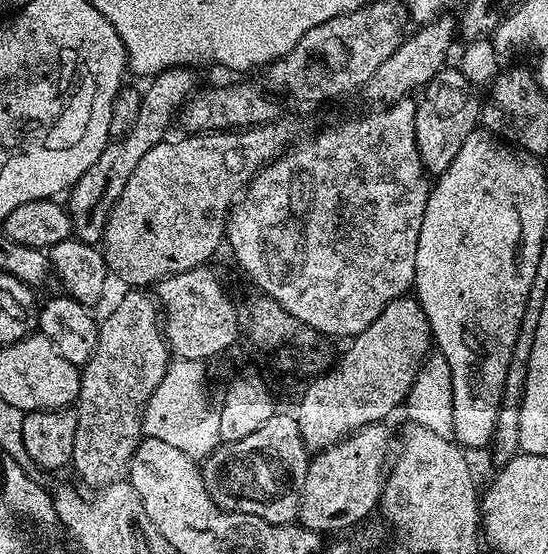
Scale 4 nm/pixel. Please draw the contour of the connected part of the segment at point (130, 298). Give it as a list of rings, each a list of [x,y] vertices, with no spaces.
[[[130,288],[127,294],[111,308],[98,323],[98,339],[96,352],[81,367],[82,387],[78,393],[76,409],[76,444],[72,470],[78,473],[78,478],[86,486],[101,488],[111,486],[127,473],[130,457],[136,452],[138,443],[142,441],[142,411],[146,402],[156,392],[160,380],[164,380],[164,372],[169,368],[172,355],[166,344],[166,335],[160,321],[160,306],[149,293],[138,288]]]

